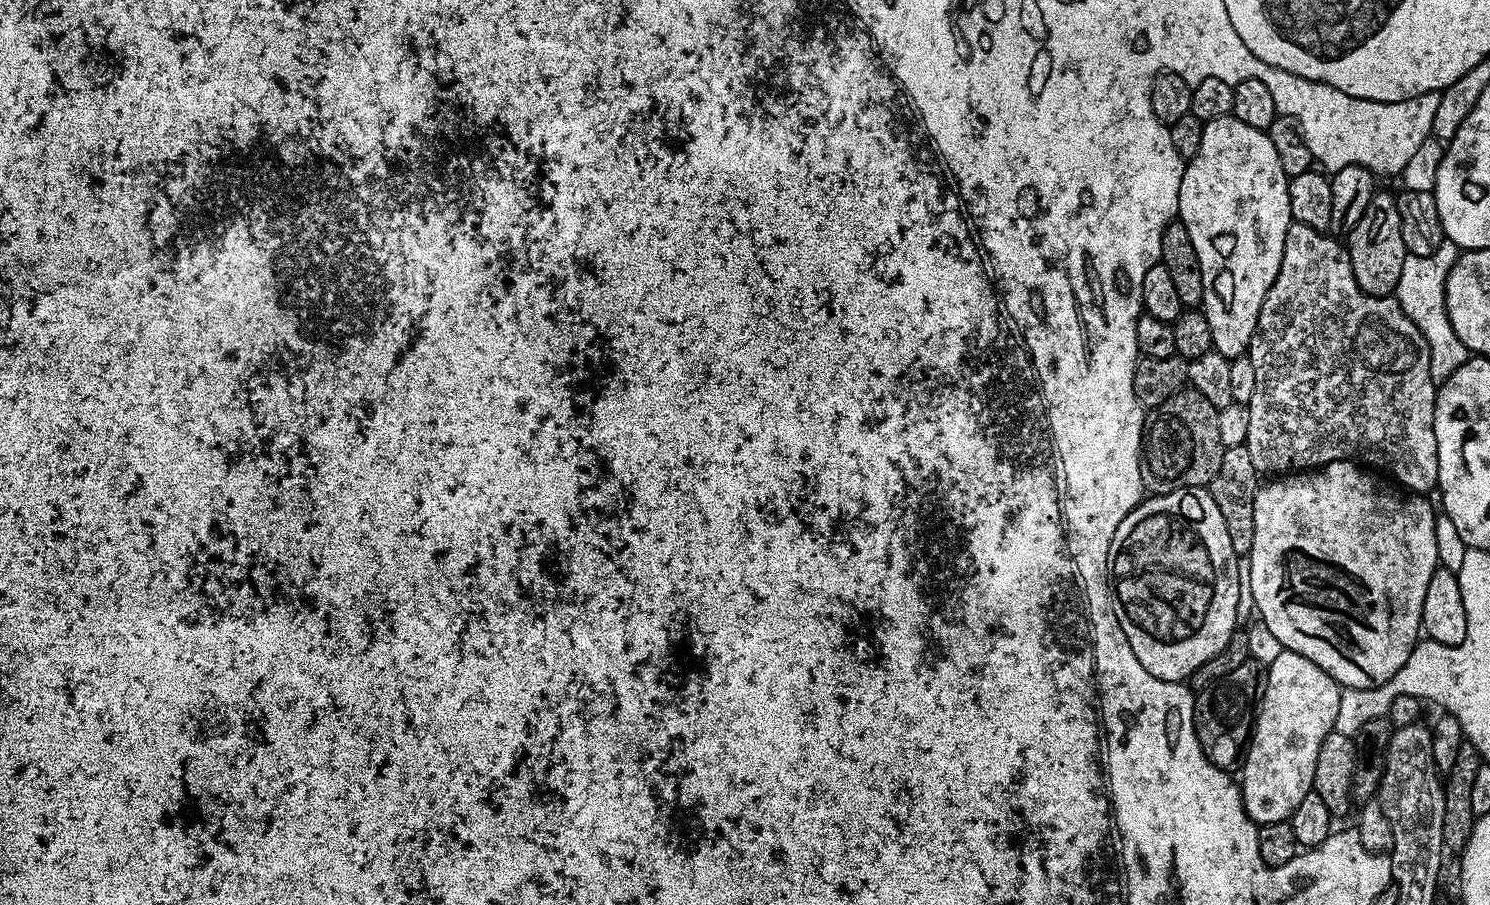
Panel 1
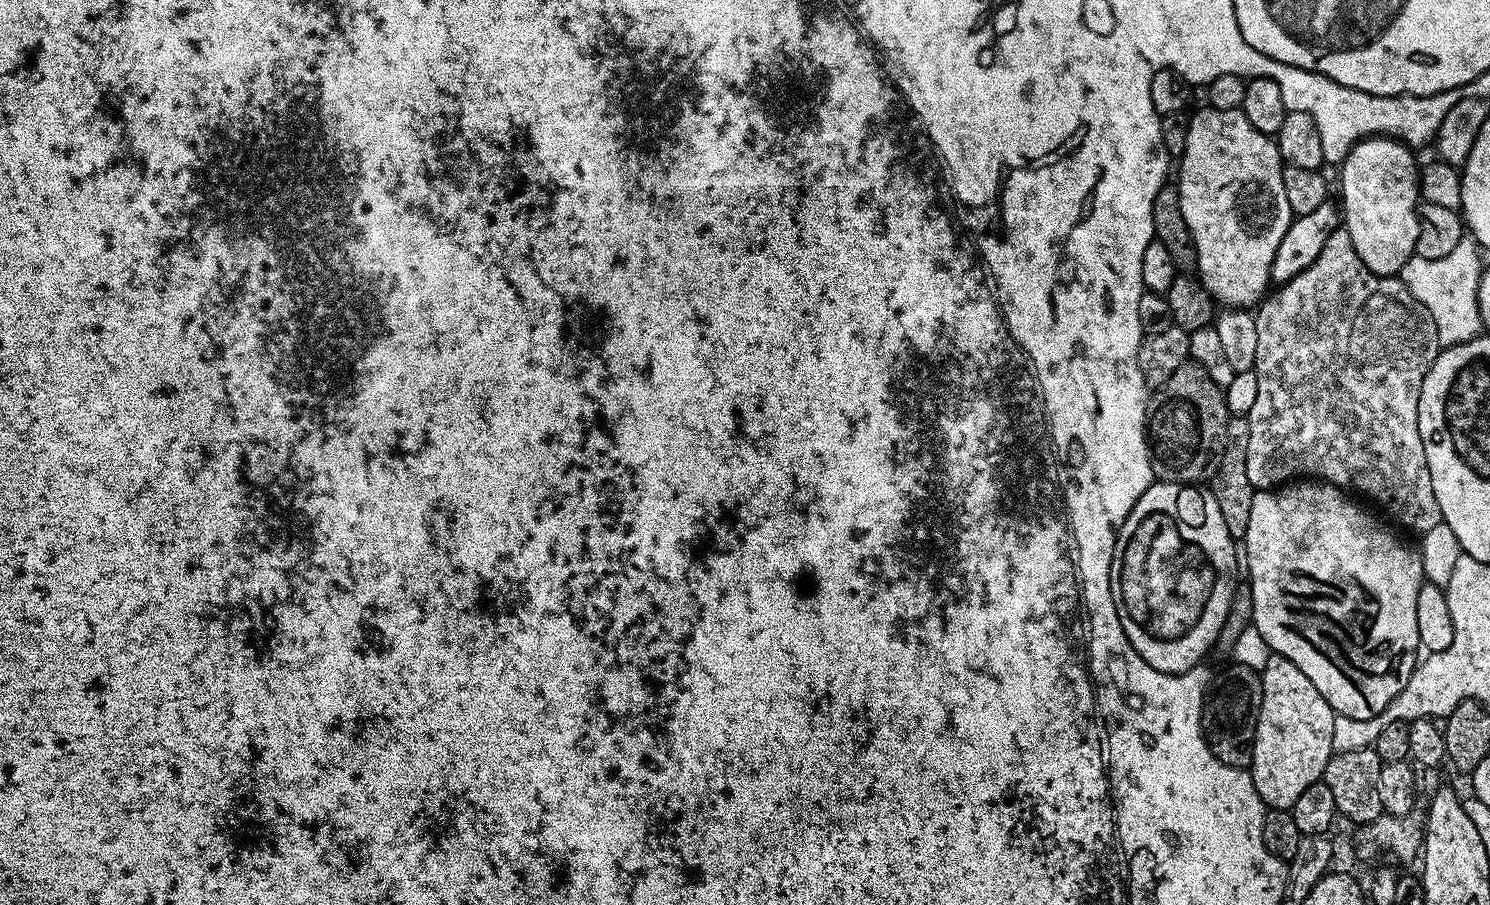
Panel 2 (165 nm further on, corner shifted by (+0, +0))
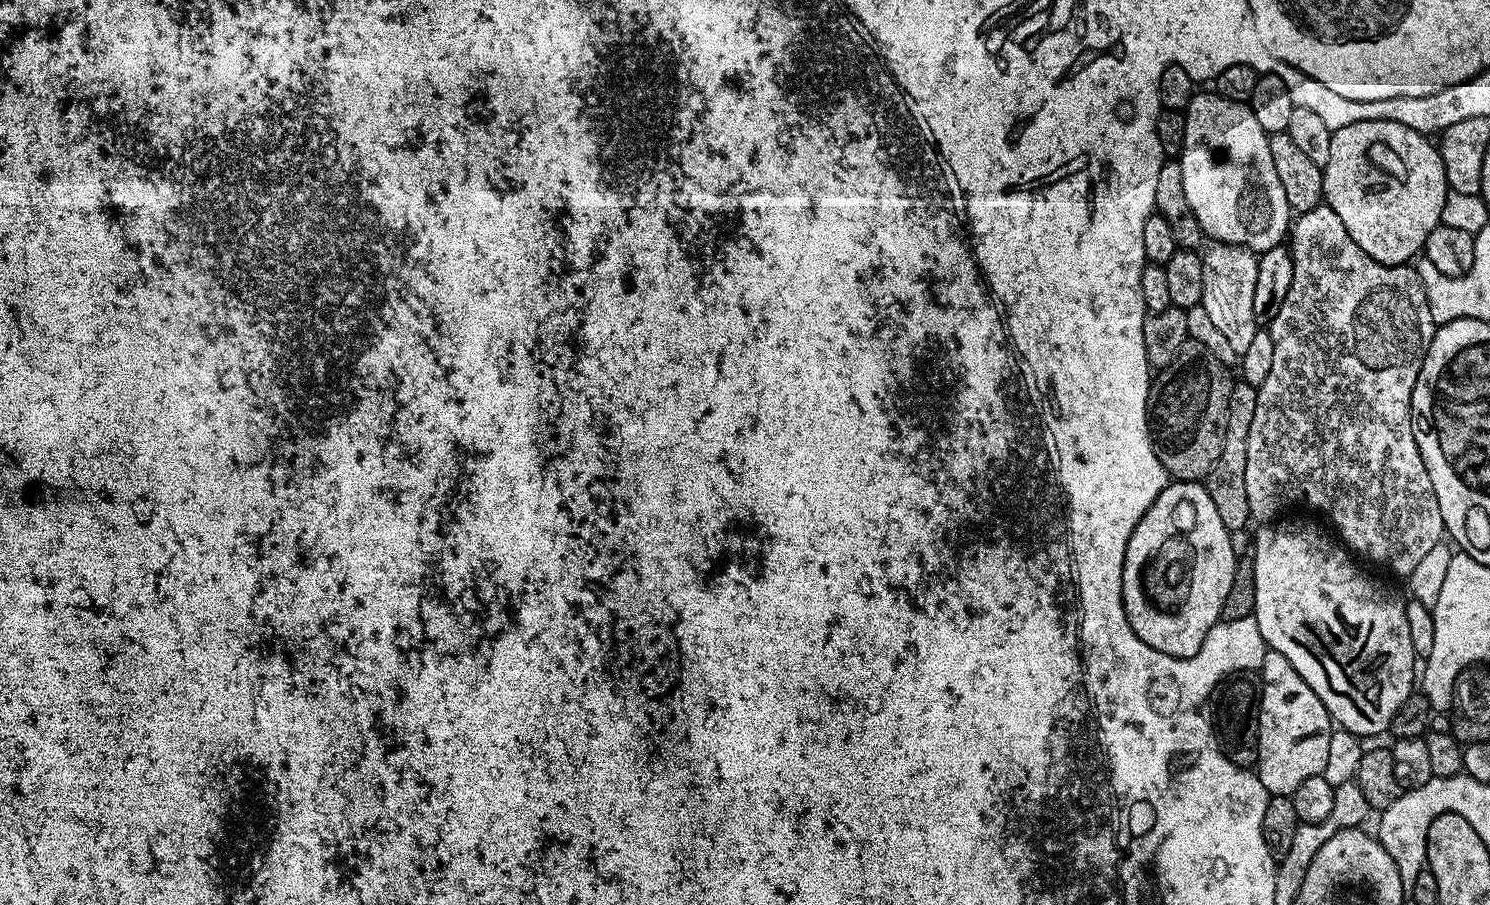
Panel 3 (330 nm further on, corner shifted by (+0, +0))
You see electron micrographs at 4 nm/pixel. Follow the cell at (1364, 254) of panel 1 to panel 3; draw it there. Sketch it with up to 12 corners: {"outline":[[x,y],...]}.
{"outline":[[1402,122],[1330,138],[1323,203],[1383,264],[1441,225],[1439,147]]}

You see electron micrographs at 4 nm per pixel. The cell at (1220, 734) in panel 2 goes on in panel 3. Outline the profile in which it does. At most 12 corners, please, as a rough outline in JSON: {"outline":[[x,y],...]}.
{"outline":[[1259,671],[1233,672],[1208,695],[1222,754],[1258,761]]}

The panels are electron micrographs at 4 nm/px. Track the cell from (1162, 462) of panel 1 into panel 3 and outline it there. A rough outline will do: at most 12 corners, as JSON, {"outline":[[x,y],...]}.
{"outline":[[1189,338],[1148,385],[1152,449],[1173,481],[1210,474],[1229,365]]}

